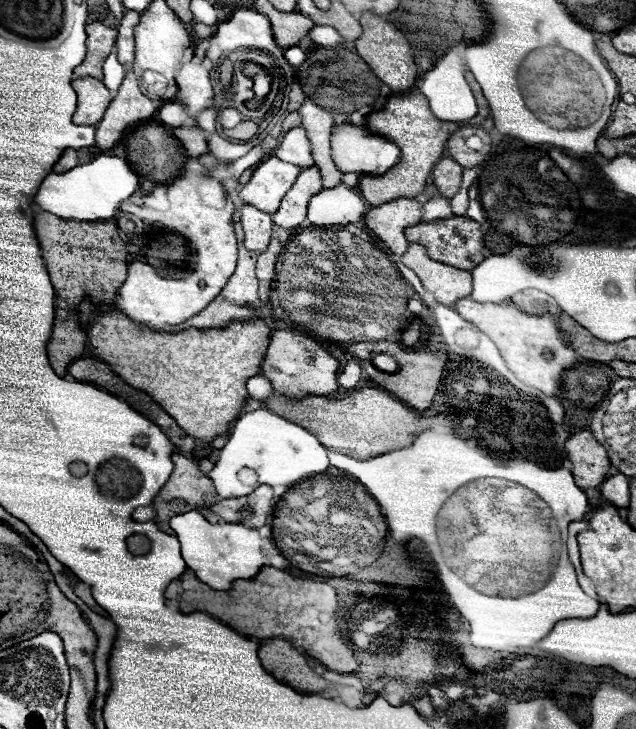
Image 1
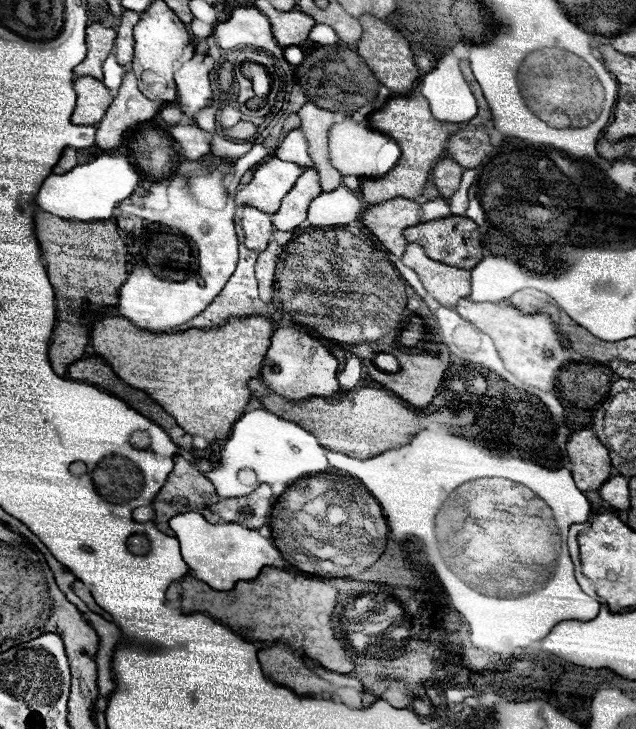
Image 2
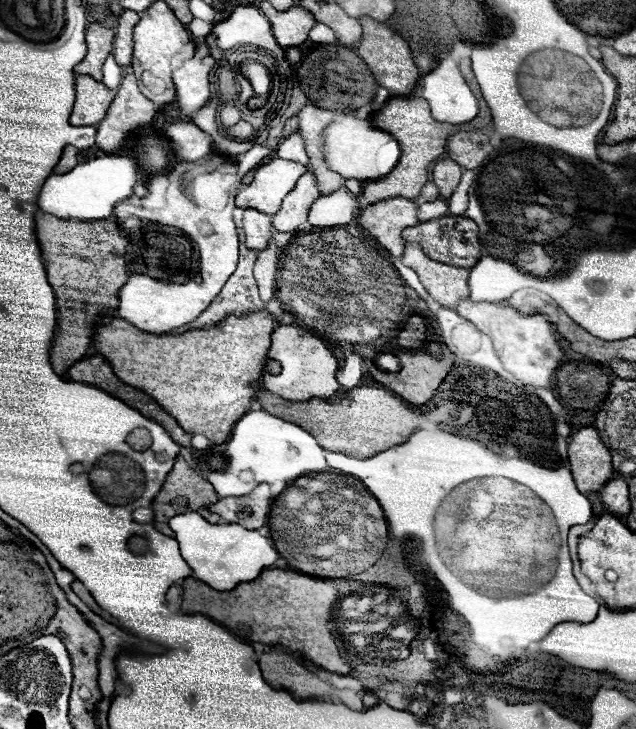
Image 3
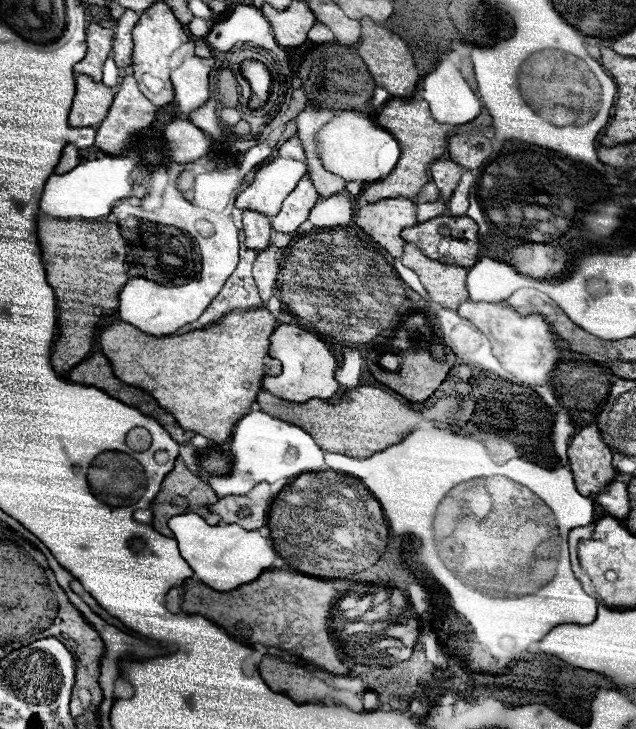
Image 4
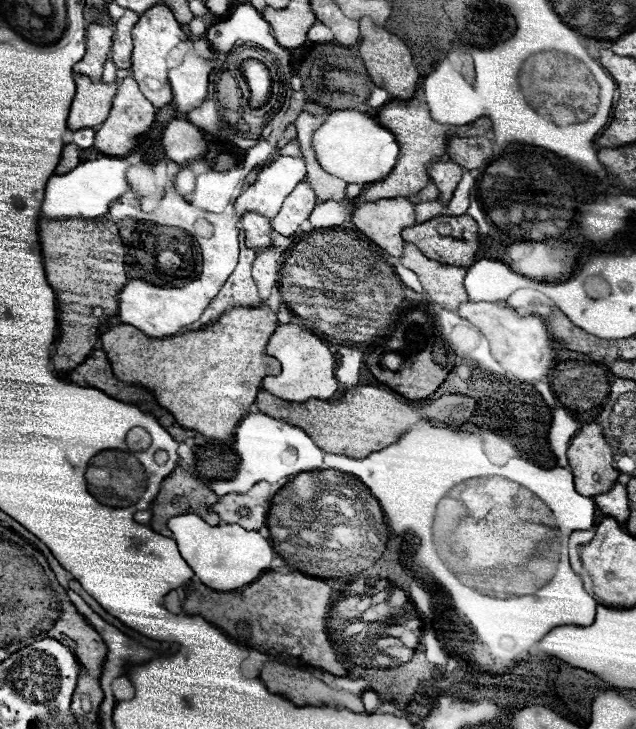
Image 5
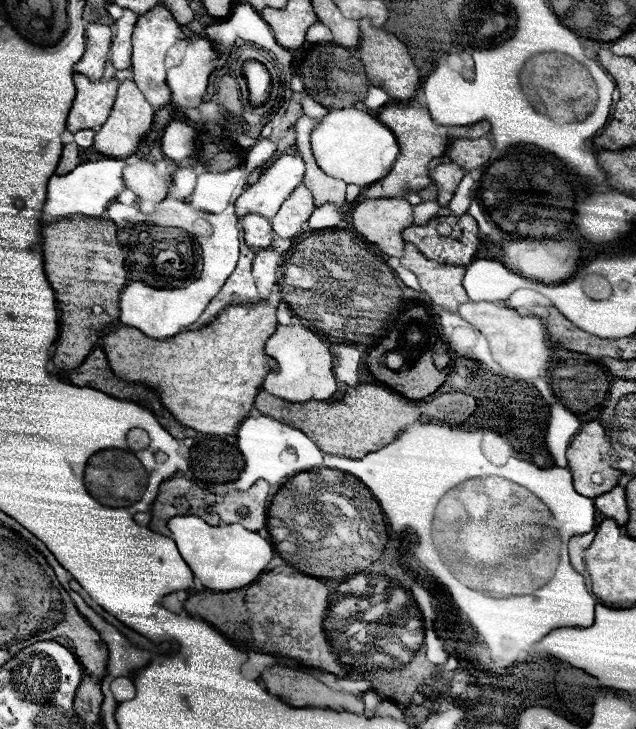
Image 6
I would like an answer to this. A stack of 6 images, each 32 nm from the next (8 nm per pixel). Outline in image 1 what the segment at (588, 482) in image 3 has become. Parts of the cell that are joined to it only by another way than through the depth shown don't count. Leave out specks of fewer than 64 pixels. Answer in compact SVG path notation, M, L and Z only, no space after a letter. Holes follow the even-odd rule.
M584 430L566 440L566 454L572 462L572 474L576 484L586 488L596 488L606 480L606 474L610 470L610 460L606 454L606 448L596 442L592 432ZM582 476L590 480L590 484L582 484Z

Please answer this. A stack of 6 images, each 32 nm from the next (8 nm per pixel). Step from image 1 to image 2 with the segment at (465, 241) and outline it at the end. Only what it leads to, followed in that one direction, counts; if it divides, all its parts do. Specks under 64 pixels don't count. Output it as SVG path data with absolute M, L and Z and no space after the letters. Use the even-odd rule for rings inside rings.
M448 216L432 222L422 222L418 226L410 226L404 230L408 242L420 242L430 258L448 266L464 266L464 270L472 270L482 260L482 244L478 224L466 216Z

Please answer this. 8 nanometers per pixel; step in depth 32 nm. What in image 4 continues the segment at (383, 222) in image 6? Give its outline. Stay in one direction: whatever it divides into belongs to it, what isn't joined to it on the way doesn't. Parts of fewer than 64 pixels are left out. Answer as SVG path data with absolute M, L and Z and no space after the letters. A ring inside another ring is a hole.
M386 198L374 204L366 204L358 210L354 222L372 236L392 256L400 258L404 240L400 232L408 226L416 226L416 204L408 198Z

